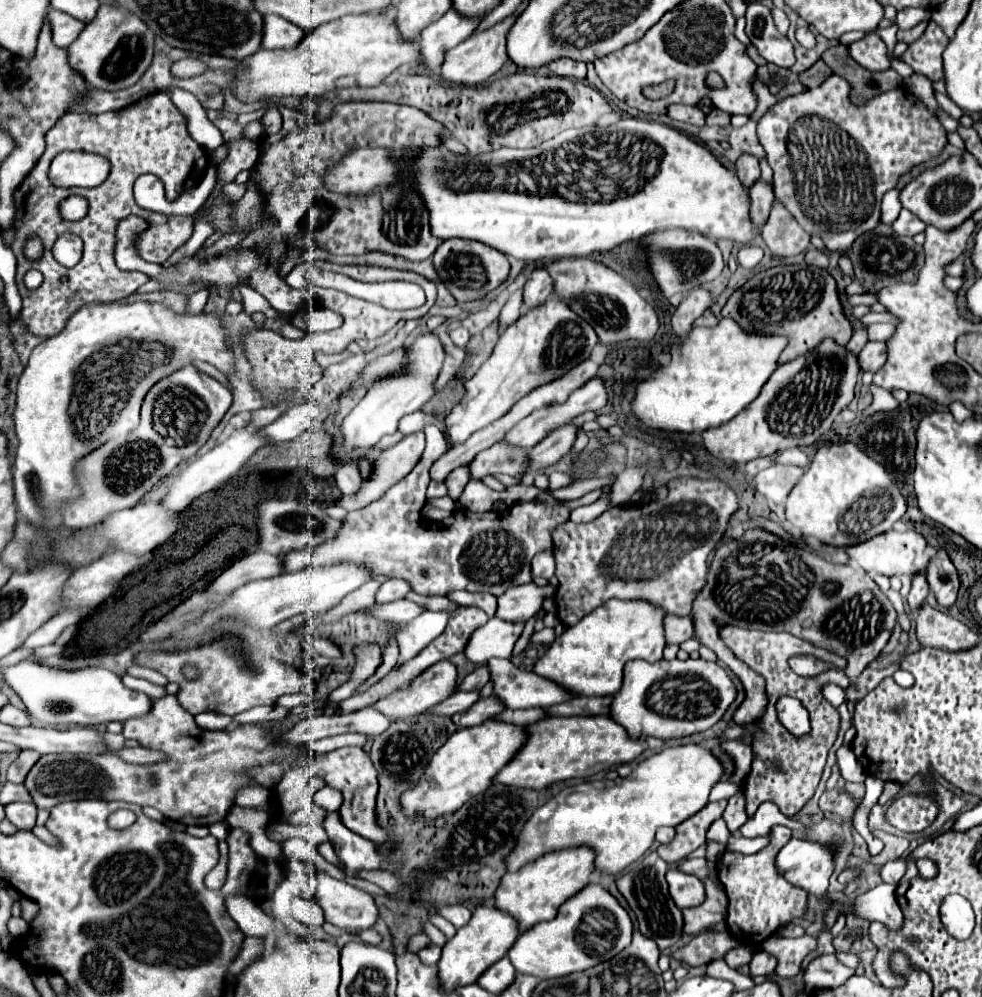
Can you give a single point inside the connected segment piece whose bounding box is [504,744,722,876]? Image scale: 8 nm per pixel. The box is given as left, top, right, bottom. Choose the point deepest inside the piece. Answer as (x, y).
(617, 819)

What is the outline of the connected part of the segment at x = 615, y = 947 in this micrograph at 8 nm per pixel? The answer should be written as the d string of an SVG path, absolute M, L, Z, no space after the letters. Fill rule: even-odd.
M588 884L568 898L554 920L538 922L532 930L518 936L508 950L508 958L520 974L530 974L540 980L560 978L574 972L584 972L602 960L614 958L632 940L632 920L618 900L600 884ZM582 922L582 932L578 930Z

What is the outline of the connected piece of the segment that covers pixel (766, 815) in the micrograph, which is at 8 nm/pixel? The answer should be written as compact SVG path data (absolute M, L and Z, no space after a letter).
M774 802L762 803L754 816L748 818L744 826L740 828L740 832L742 832L746 838L764 836L769 833L770 828L772 828L774 824L784 824L784 826L788 826L793 832L803 834L804 836L807 834L804 825L799 821L788 818L788 816L784 816Z

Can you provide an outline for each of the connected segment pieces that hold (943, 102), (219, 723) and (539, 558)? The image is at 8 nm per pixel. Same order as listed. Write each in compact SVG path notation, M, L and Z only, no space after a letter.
M935 91L935 98L939 104L939 106L950 116L952 116L954 119L959 120L961 116L963 115L963 111L961 111L950 98L948 98L946 95L941 94L937 91Z
M202 712L196 716L196 724L202 728L208 728L208 730L224 730L230 722L232 722L230 716L216 714L216 712Z
M548 550L548 552L540 552L540 554L536 554L534 558L532 558L532 578L538 578L538 576L542 576L542 578L552 578L554 576L554 558L552 558L552 550Z

